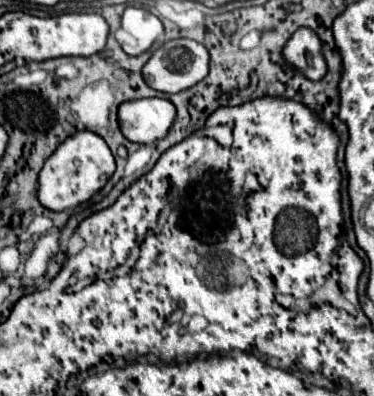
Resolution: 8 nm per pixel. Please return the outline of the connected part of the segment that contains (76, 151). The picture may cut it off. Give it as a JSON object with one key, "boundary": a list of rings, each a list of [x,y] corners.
{"boundary":[[[90,130],[74,132],[54,154],[44,162],[40,174],[38,174],[38,200],[44,208],[60,212],[74,208],[82,202],[86,202],[94,192],[98,192],[108,178],[114,174],[116,164],[114,156],[108,148],[108,144]]]}

